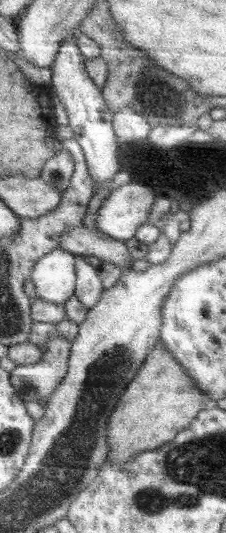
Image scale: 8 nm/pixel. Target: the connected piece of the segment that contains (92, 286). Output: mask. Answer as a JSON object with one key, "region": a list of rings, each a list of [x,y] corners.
{"region":[[[83,255],[76,257],[75,294],[84,307],[90,308],[97,303],[102,294],[102,284],[98,275],[98,267],[93,267]]]}

